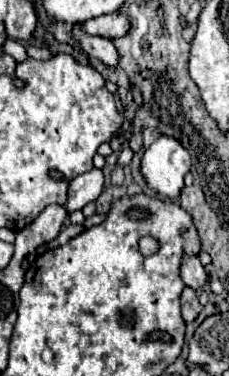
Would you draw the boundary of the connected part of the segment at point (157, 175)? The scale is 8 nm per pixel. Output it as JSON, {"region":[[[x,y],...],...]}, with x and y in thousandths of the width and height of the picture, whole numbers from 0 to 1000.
{"region":[[[707,359],[629,402],[611,460],[655,503],[769,529],[803,503],[803,465],[830,455],[830,439],[830,407],[769,370]]]}

